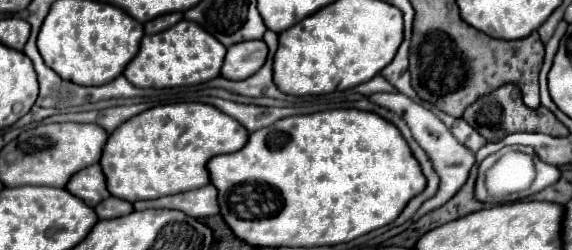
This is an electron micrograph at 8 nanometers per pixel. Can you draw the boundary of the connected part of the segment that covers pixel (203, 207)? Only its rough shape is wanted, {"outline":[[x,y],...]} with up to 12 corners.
{"outline":[[198,190],[134,202],[136,210],[174,208],[194,218],[220,214],[218,190]]}

